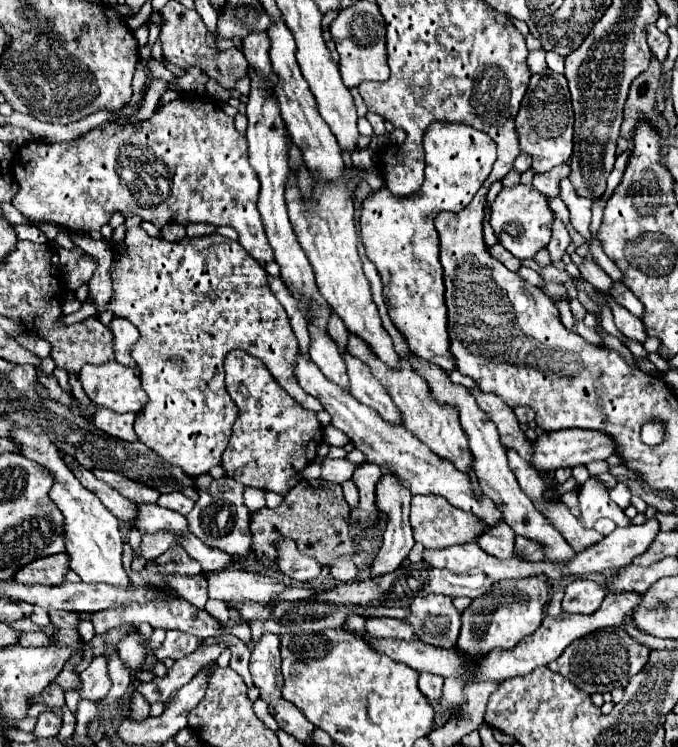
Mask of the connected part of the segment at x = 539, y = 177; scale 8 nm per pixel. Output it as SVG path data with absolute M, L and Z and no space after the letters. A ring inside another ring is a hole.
M562 164L562 166L556 166L552 168L550 172L544 172L544 174L534 174L534 180L532 180L532 186L542 192L544 196L558 196L560 192L560 180L564 176L568 176L570 172L570 166L568 164Z

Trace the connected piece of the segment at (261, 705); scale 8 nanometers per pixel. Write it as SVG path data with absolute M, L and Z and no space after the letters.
M256 700L254 702L254 712L256 712L256 716L268 726L268 728L272 728L272 730L278 730L278 724L274 722L274 718L270 716L270 712L268 712L268 706L266 706L266 702L264 700Z

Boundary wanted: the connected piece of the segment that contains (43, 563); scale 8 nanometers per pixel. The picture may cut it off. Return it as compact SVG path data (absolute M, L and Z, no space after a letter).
M66 552L52 554L50 558L38 558L14 574L16 582L22 584L50 584L58 586L58 582L64 582L64 576L70 572L70 556Z

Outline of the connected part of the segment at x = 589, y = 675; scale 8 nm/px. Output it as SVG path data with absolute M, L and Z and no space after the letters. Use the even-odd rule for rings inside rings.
M602 628L586 634L584 638L578 638L562 652L558 660L550 662L548 668L566 676L574 686L578 686L580 690L584 688L588 694L602 694L614 688L626 688L630 678L646 666L650 652L652 650L648 646L636 642L624 628Z

